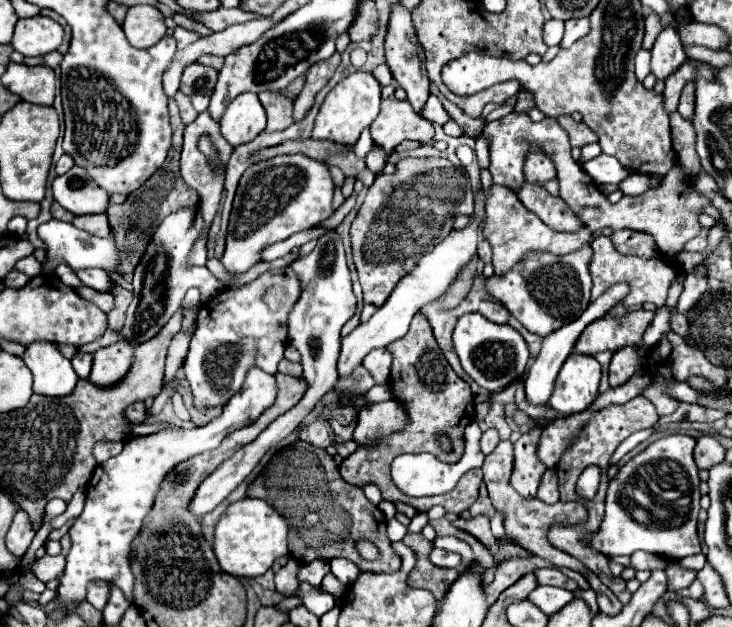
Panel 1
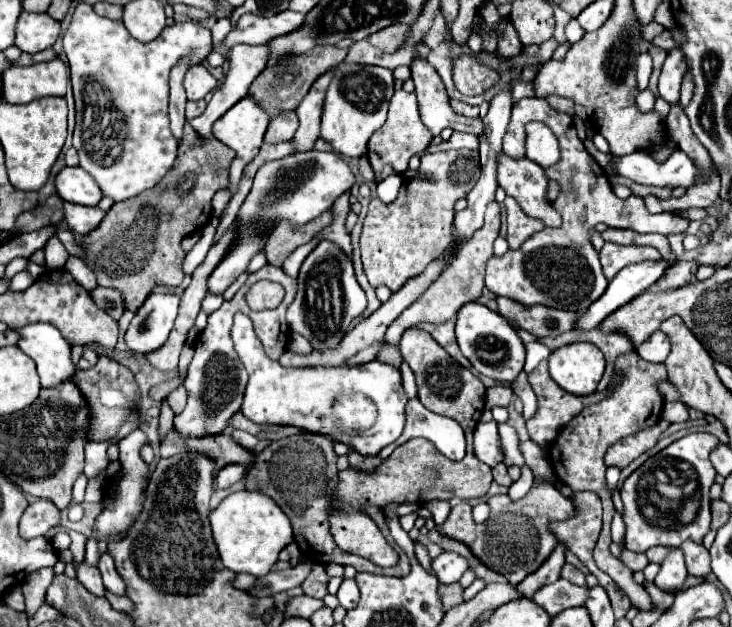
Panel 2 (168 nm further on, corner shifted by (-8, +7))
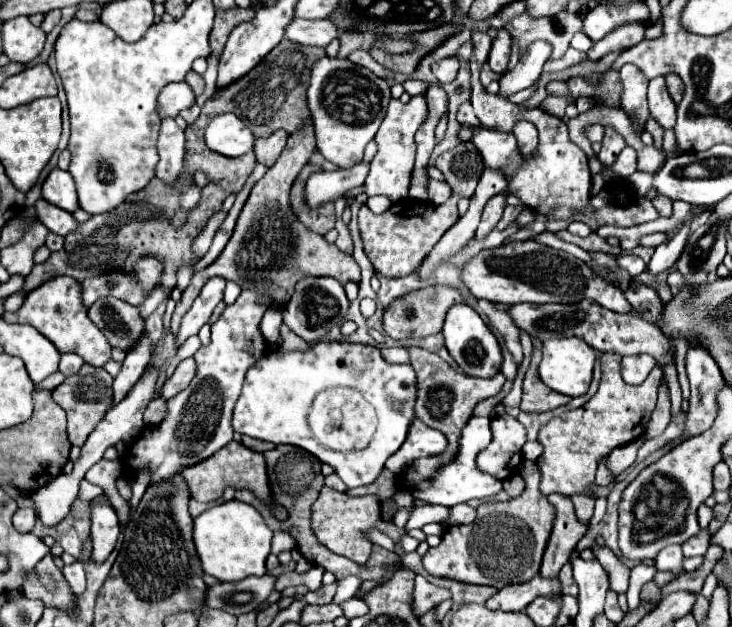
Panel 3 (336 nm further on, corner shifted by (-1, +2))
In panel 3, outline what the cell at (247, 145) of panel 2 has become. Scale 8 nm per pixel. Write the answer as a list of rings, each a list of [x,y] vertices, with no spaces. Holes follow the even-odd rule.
[[[233,113],[211,119],[205,129],[205,143],[211,151],[225,157],[241,157],[253,149],[253,133]]]

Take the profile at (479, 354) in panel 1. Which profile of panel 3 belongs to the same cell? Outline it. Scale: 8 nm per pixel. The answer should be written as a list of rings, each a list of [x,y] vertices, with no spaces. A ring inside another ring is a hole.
[[[453,305],[447,311],[445,325],[443,325],[443,337],[445,347],[451,353],[451,357],[457,361],[457,365],[471,377],[493,377],[501,369],[501,347],[497,343],[497,337],[491,333],[491,329],[483,323],[479,313],[469,305]]]

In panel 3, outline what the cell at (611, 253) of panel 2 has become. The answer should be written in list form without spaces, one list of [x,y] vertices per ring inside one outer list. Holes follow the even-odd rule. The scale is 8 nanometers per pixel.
[[[619,255],[617,257],[617,265],[621,269],[629,271],[631,277],[639,277],[645,271],[645,263],[639,257],[635,257],[635,255]]]

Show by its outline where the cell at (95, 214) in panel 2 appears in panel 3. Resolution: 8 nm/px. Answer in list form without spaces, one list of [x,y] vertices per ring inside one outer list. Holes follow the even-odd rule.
[[[39,199],[35,203],[35,211],[37,211],[37,219],[41,223],[45,223],[45,227],[51,231],[51,233],[57,233],[61,237],[69,235],[71,231],[75,231],[79,227],[79,223],[73,219],[71,213],[59,209],[59,207],[53,207],[51,203],[47,203],[45,199]]]

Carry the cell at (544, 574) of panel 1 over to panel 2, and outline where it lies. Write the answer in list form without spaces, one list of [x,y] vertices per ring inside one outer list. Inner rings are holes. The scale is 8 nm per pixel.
[[[564,564],[564,568],[562,568],[562,578],[570,580],[572,584],[578,584],[578,586],[584,586],[584,584],[586,584],[586,576],[584,576],[576,566],[572,566],[572,564]]]

